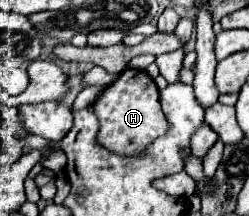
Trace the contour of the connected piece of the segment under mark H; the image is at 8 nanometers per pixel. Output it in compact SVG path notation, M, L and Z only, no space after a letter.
M126 69L122 71L114 83L110 83L100 97L94 101L94 113L100 121L98 141L110 153L118 153L122 157L138 157L146 151L150 143L158 137L164 137L170 131L170 123L160 109L158 87L154 79L146 71Z

